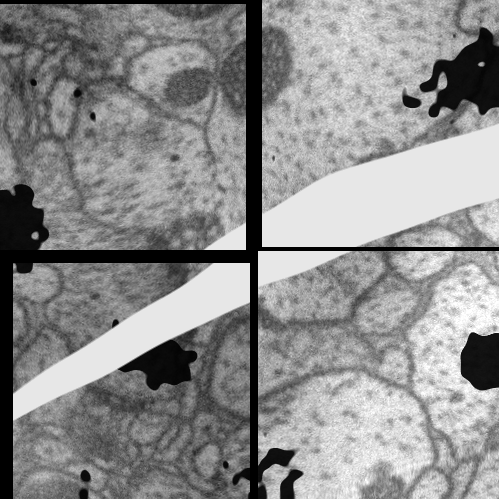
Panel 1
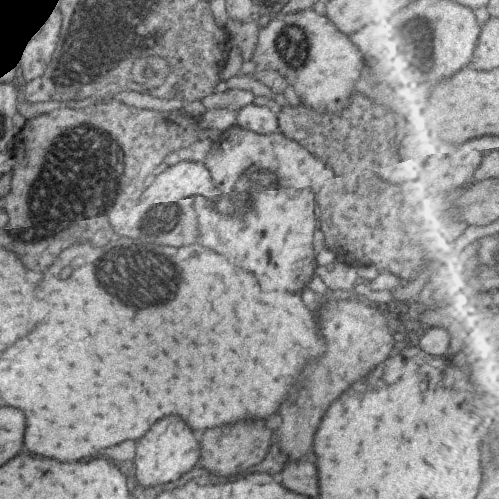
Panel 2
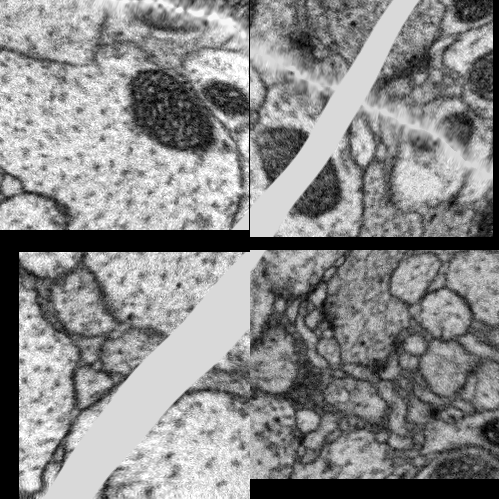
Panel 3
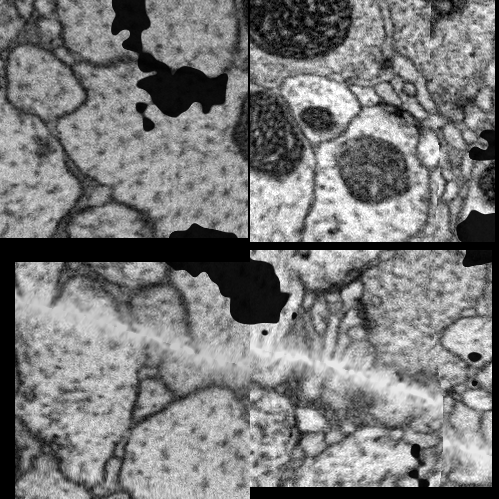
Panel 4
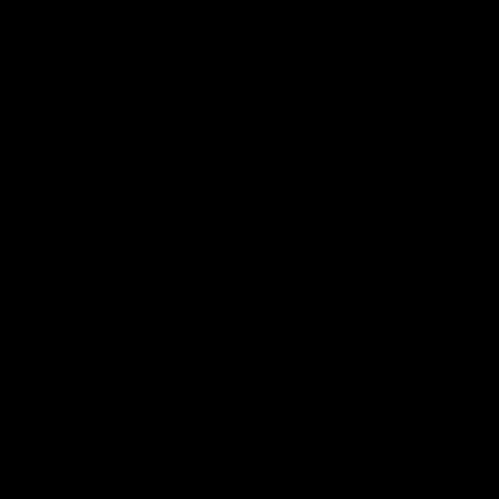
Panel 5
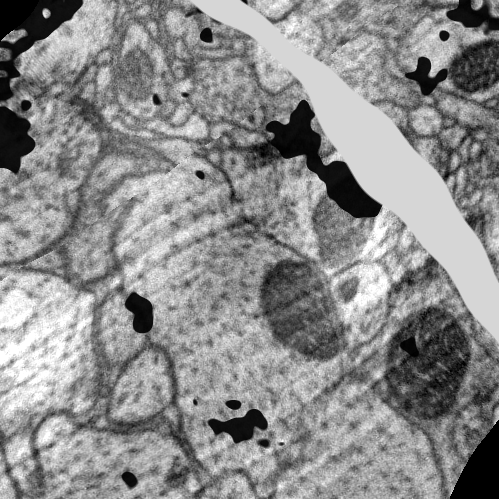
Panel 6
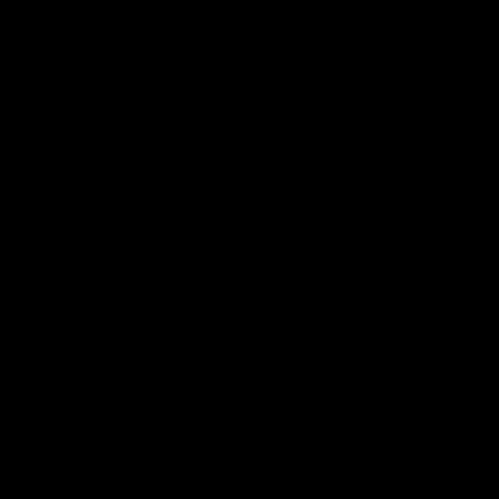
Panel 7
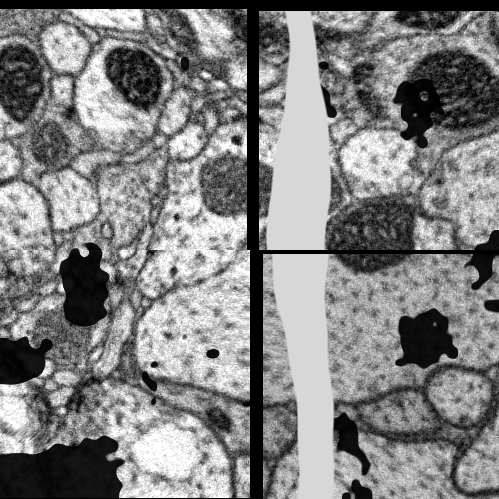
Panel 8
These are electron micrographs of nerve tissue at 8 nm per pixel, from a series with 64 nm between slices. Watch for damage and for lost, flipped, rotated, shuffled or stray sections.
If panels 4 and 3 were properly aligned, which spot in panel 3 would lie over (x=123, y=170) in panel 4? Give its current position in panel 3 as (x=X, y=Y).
(x=25, y=160)

